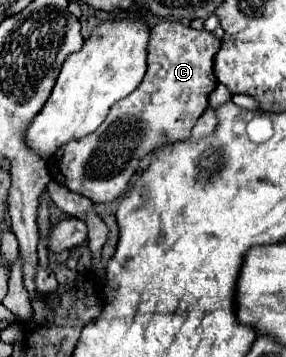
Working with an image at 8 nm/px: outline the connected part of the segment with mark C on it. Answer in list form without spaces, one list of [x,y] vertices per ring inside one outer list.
[[[170,20],[158,22],[150,32],[148,70],[140,86],[110,108],[96,132],[68,142],[54,154],[52,162],[48,160],[52,178],[64,184],[66,174],[66,188],[90,198],[94,204],[120,198],[138,162],[148,152],[164,142],[190,138],[192,126],[208,108],[208,96],[218,84],[212,70],[218,46],[220,40],[208,30],[194,30]]]

